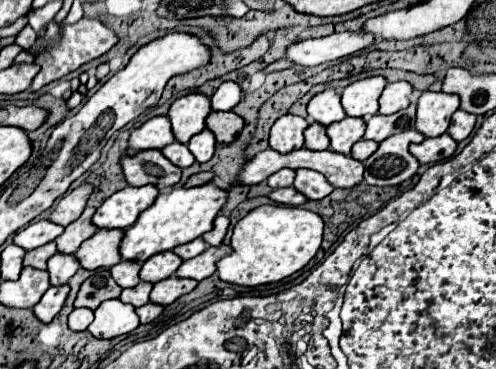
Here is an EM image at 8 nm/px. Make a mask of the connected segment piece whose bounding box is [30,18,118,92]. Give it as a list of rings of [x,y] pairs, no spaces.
[[[82,18],[74,24],[65,25],[61,29],[61,35],[62,40],[58,40],[47,52],[35,58],[34,64],[40,66],[40,72],[30,86],[30,92],[42,90],[46,84],[50,84],[54,80],[60,80],[66,74],[78,70],[80,66],[104,56],[112,46],[118,44],[118,36],[114,34],[114,30],[106,28],[98,18]]]

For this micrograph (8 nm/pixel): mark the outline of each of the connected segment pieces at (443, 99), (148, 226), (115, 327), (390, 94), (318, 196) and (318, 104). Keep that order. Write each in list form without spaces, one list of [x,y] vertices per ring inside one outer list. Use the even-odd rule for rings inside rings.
[[[422,92],[418,100],[418,116],[416,116],[416,130],[424,138],[442,136],[448,126],[452,114],[458,110],[460,100],[456,94],[444,92]]]
[[[212,182],[200,188],[174,188],[170,194],[158,194],[154,204],[140,214],[138,222],[124,232],[124,238],[120,242],[122,260],[146,262],[154,254],[174,250],[180,244],[200,238],[204,232],[212,228],[212,222],[224,206],[226,196],[228,192],[218,190]]]
[[[120,300],[102,302],[102,306],[98,306],[94,314],[96,314],[94,322],[88,326],[88,332],[94,338],[110,340],[116,336],[124,336],[130,334],[140,324],[134,306],[124,304]]]
[[[392,82],[384,88],[382,96],[380,96],[380,110],[378,114],[394,114],[402,108],[406,108],[410,104],[410,94],[412,94],[412,86],[408,82]]]
[[[296,170],[296,180],[292,184],[300,194],[304,194],[308,200],[322,200],[326,198],[334,188],[322,178],[322,174],[316,174],[314,170]]]
[[[332,88],[316,94],[310,100],[308,116],[312,118],[312,122],[318,122],[322,126],[330,126],[332,122],[338,122],[338,120],[346,118],[346,114],[340,106],[340,96]]]

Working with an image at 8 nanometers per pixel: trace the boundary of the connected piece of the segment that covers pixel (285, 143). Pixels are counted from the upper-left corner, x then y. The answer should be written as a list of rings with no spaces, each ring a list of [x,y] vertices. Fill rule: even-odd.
[[[292,114],[280,116],[270,130],[270,148],[282,154],[302,148],[304,146],[302,134],[306,128],[308,128],[308,122],[300,116],[292,116]]]

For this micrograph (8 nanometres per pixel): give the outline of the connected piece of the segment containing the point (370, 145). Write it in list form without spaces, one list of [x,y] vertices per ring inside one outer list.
[[[358,140],[358,142],[354,144],[350,156],[356,158],[356,160],[360,160],[360,162],[364,162],[366,158],[370,158],[370,156],[376,152],[376,148],[378,148],[378,142],[372,142],[372,140]]]

